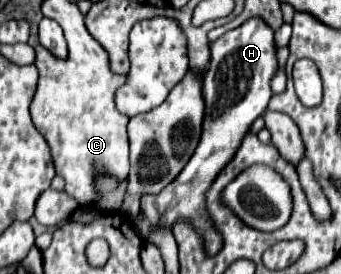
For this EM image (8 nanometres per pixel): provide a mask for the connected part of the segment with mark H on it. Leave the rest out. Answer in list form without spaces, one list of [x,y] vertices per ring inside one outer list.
[[[250,19],[242,27],[224,33],[218,41],[210,41],[210,63],[202,81],[202,97],[206,101],[206,113],[202,121],[202,137],[178,177],[168,184],[159,195],[142,197],[142,221],[136,223],[136,231],[142,239],[156,229],[172,229],[176,221],[186,221],[202,237],[202,247],[206,255],[216,255],[222,249],[222,235],[218,233],[214,219],[206,209],[206,191],[210,189],[214,177],[230,163],[230,157],[242,145],[242,137],[250,133],[252,123],[266,113],[268,101],[272,97],[270,79],[274,77],[276,47],[274,31],[260,19]]]

